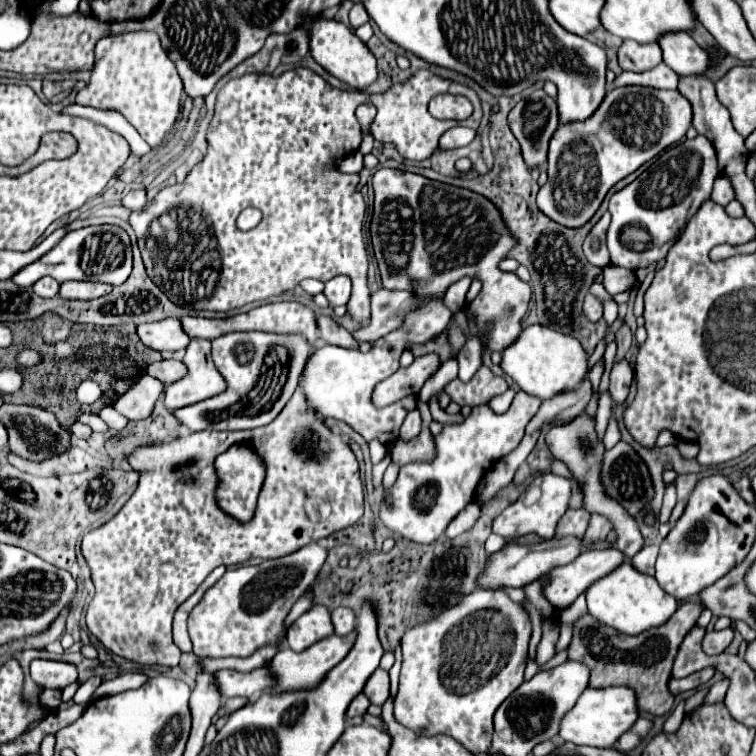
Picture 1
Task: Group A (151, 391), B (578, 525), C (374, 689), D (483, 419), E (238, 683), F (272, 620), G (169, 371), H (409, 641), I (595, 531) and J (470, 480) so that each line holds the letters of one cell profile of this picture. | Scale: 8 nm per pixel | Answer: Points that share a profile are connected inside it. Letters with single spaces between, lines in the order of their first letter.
A
B
C
D J
E
F
G
H
I

